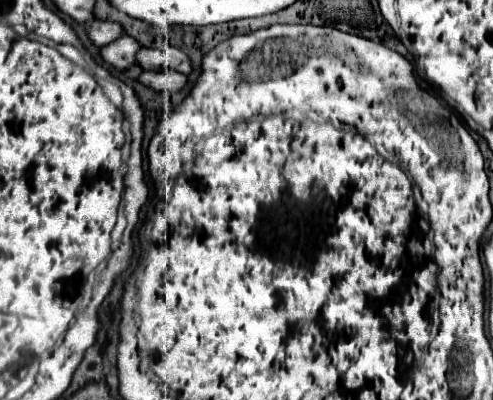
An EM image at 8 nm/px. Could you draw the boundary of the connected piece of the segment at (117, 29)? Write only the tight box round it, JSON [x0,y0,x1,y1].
[86,19,126,47]

